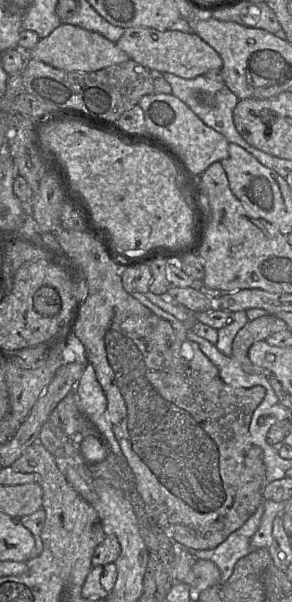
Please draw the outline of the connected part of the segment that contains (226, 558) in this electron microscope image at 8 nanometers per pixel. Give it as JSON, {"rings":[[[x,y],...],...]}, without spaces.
{"rings":[[[261,503],[255,513],[217,547],[190,551],[196,559],[210,560],[216,564],[220,570],[221,584],[229,579],[237,561],[253,550],[250,541],[260,525],[263,512],[264,505]]]}

